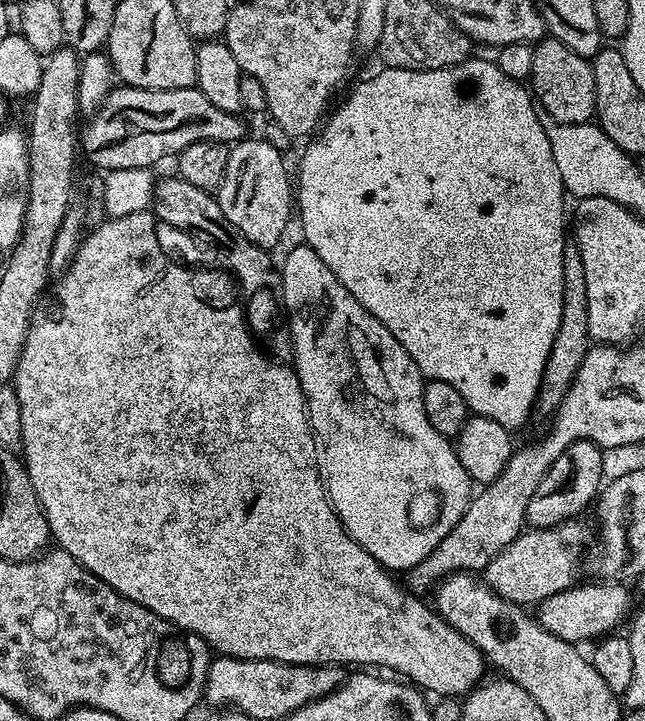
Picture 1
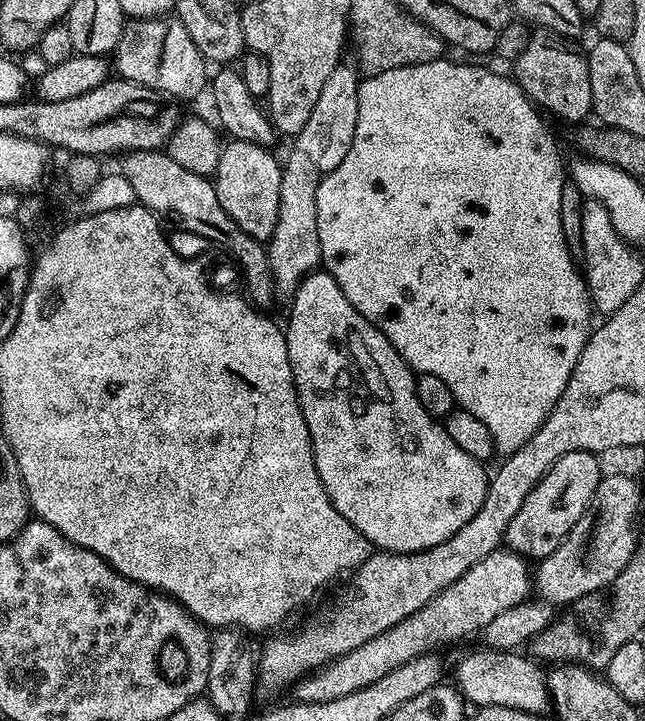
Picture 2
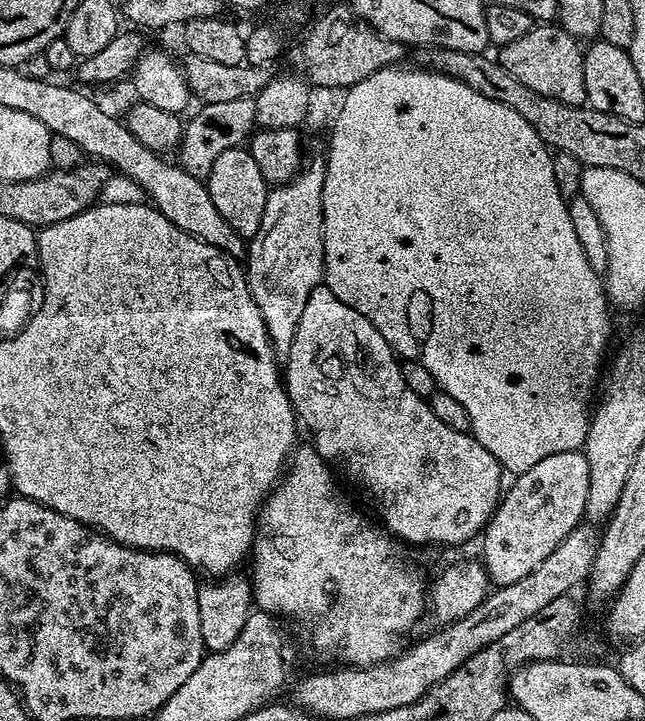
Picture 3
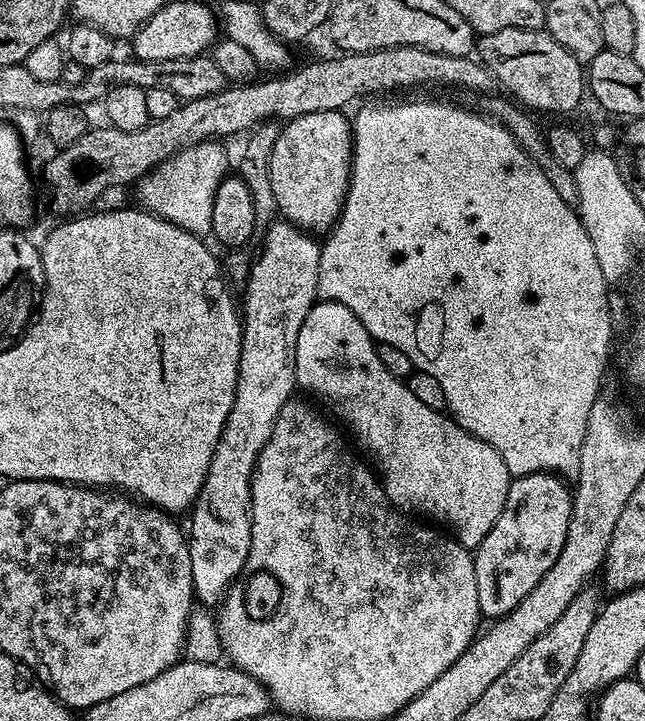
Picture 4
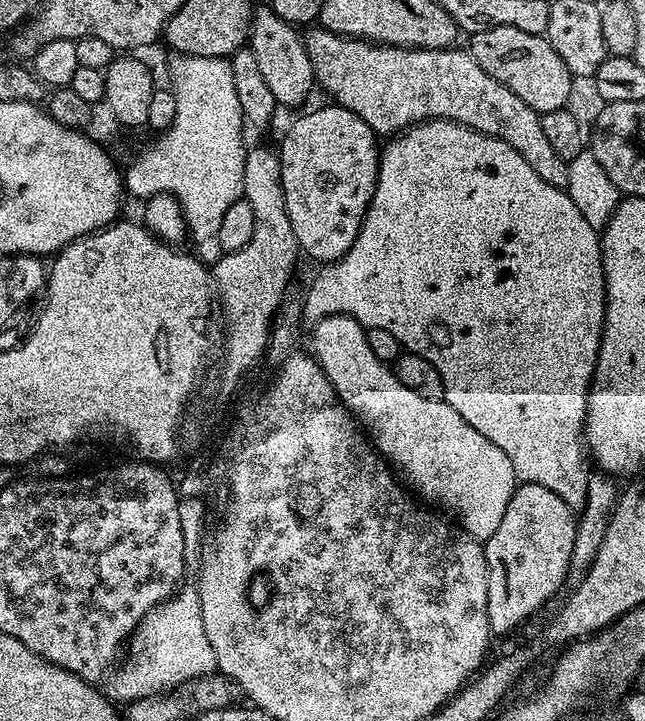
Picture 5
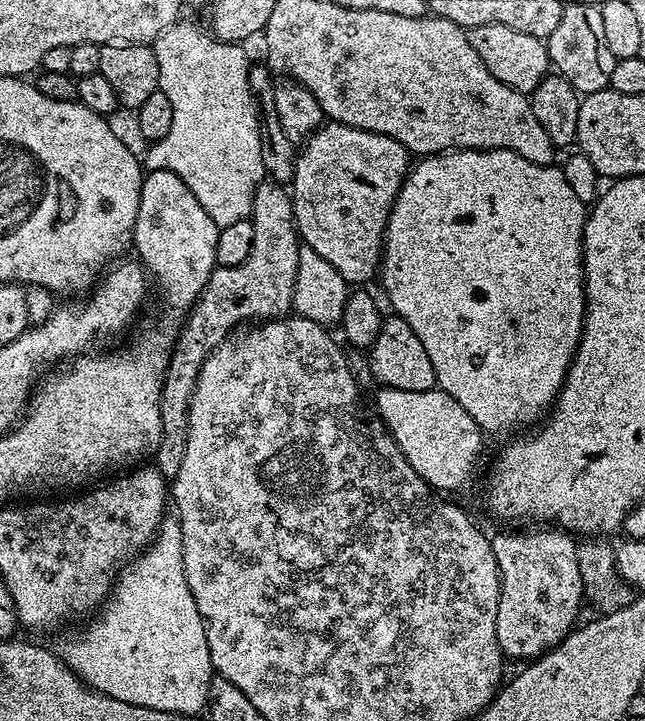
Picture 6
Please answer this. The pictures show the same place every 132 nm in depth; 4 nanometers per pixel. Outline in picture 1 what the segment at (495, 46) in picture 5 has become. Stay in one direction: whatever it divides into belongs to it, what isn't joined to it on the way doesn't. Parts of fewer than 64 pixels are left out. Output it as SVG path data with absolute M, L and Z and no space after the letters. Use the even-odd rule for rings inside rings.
M545 38L533 47L534 70L530 91L535 103L546 106L546 114L563 124L586 124L596 115L596 91L592 65L570 46L555 38Z

